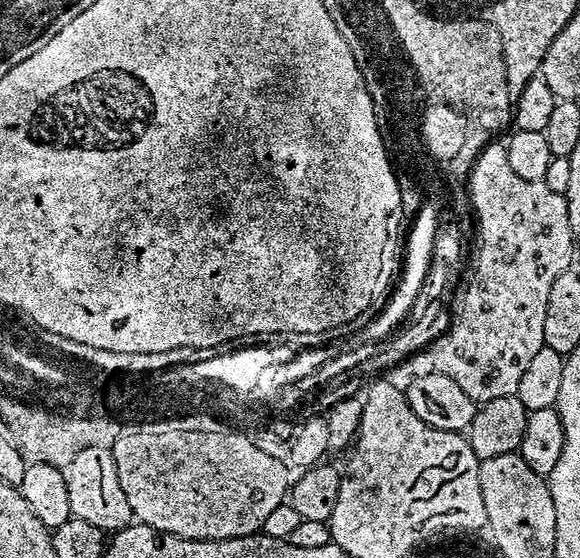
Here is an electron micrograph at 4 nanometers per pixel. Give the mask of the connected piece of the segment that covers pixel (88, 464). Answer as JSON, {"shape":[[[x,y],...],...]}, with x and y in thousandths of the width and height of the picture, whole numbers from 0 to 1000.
{"shape":[[[148,803],[141,810],[134,810],[134,817],[128,817],[128,824],[121,824],[121,832],[109,837],[110,858],[114,860],[114,882],[121,882],[121,918],[126,928],[134,932],[148,932],[148,939],[162,939],[162,946],[178,950],[181,953],[198,953],[229,941],[231,930],[228,925],[228,912],[224,903],[217,898],[217,882],[210,882],[210,867],[203,860],[203,832],[197,832],[197,817],[188,803]]]}

